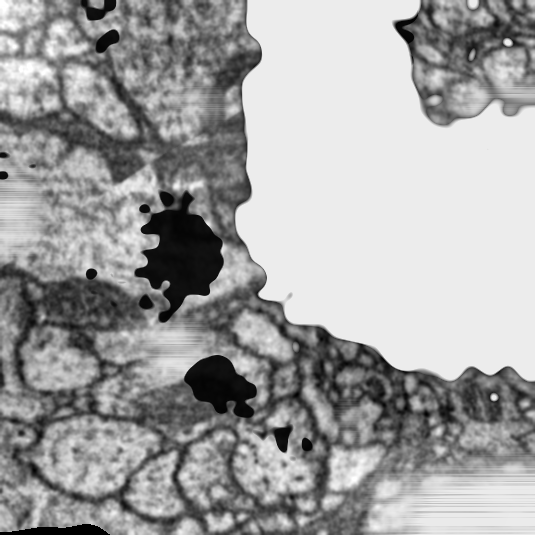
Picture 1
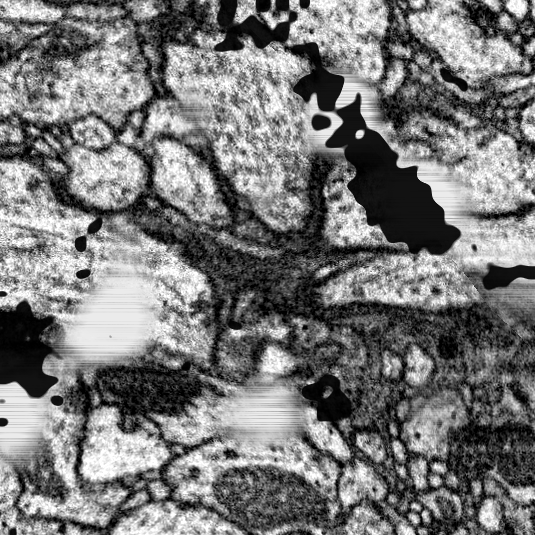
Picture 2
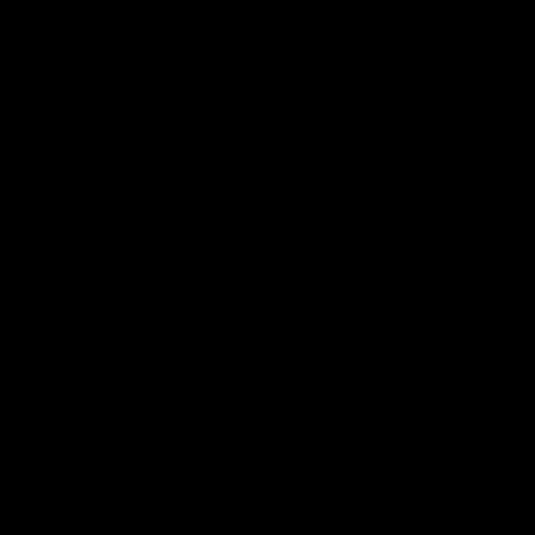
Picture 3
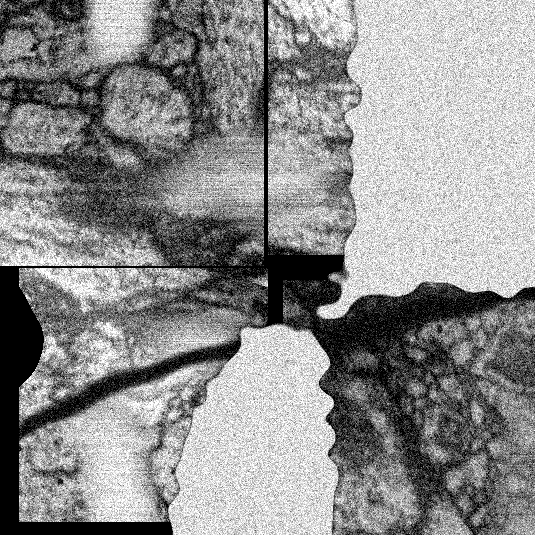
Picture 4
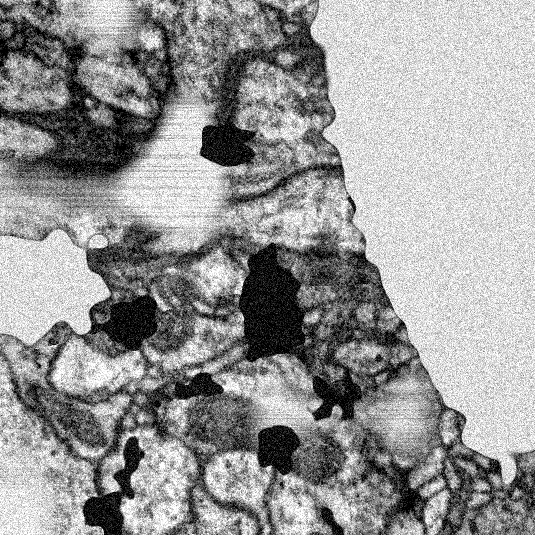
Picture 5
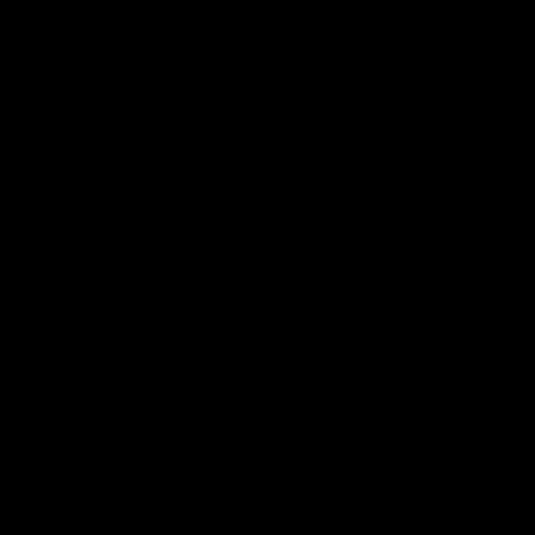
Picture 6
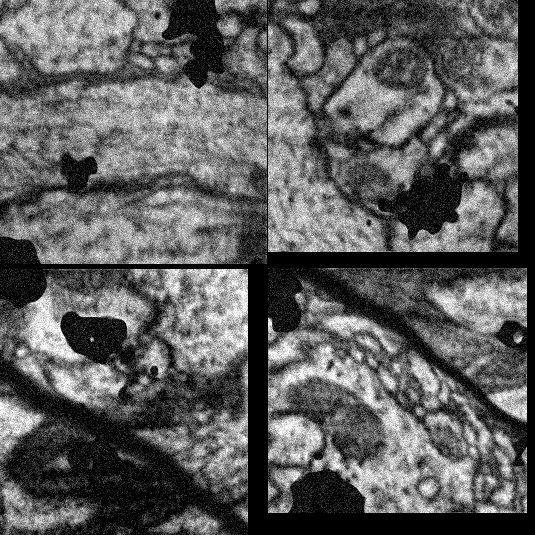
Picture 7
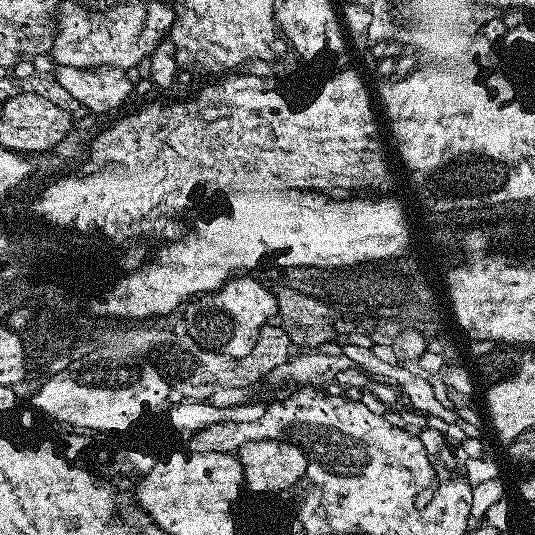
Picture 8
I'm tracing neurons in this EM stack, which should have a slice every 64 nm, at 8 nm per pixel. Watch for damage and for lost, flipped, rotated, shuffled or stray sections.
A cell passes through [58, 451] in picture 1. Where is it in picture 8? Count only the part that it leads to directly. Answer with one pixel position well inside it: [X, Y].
[197, 491]

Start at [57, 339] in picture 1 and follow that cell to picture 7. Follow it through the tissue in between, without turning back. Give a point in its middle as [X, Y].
[392, 87]

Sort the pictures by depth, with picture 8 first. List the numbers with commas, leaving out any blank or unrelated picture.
8, 7, 5, 4, 2, 1

